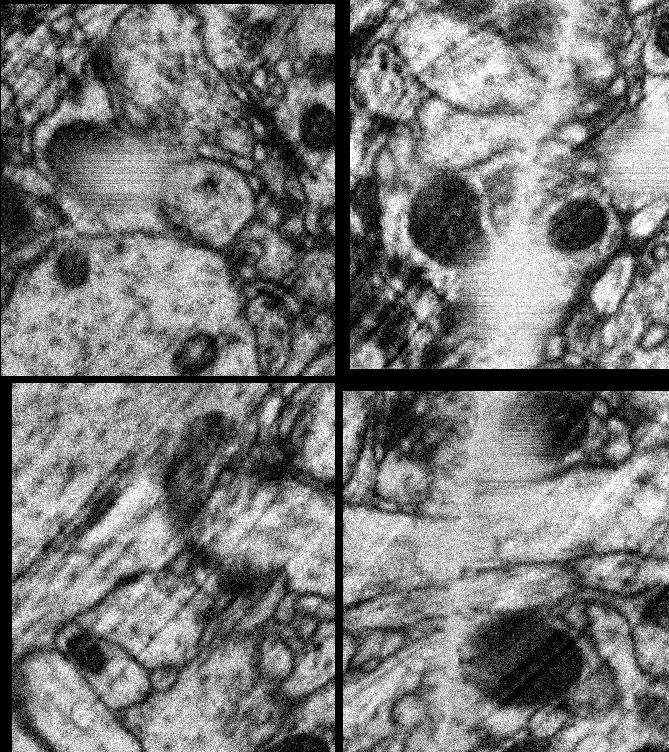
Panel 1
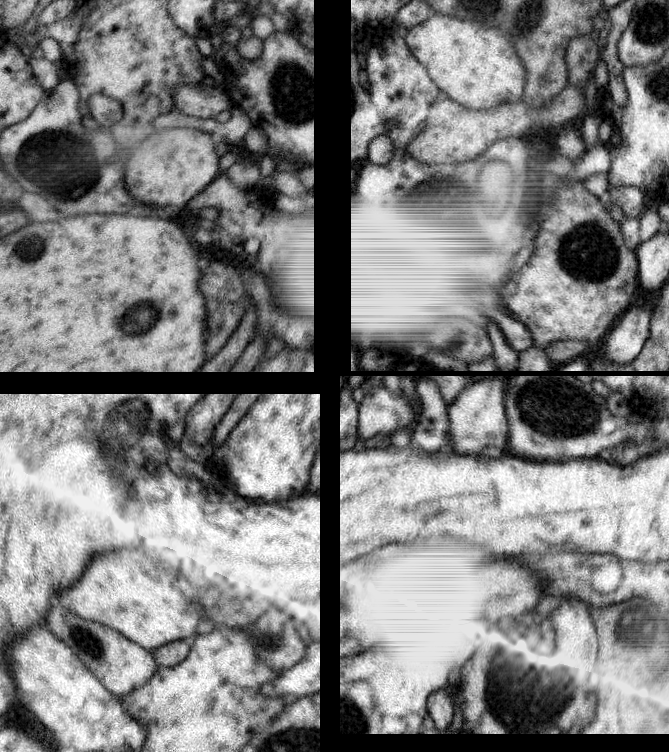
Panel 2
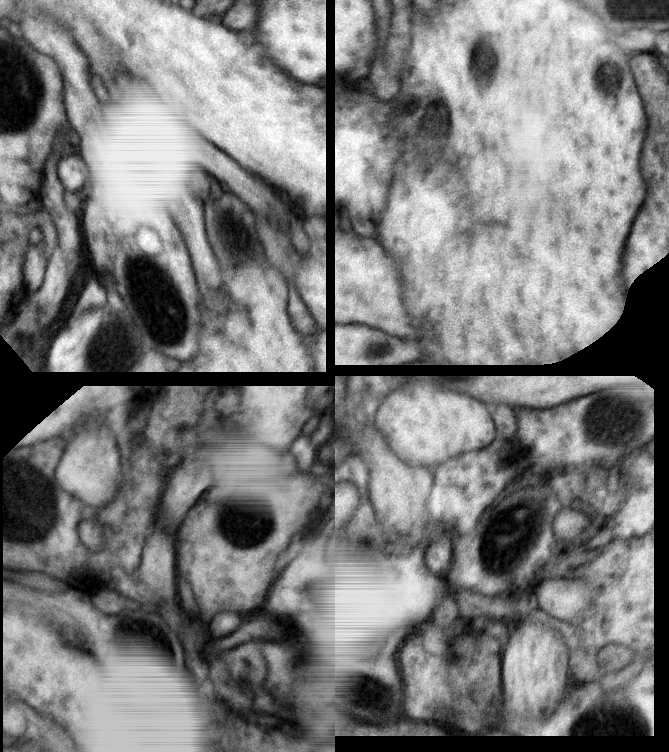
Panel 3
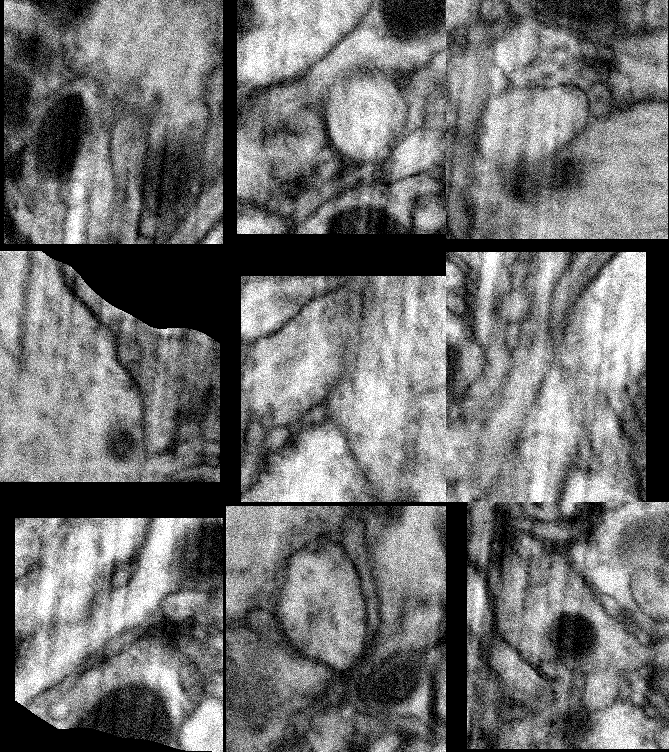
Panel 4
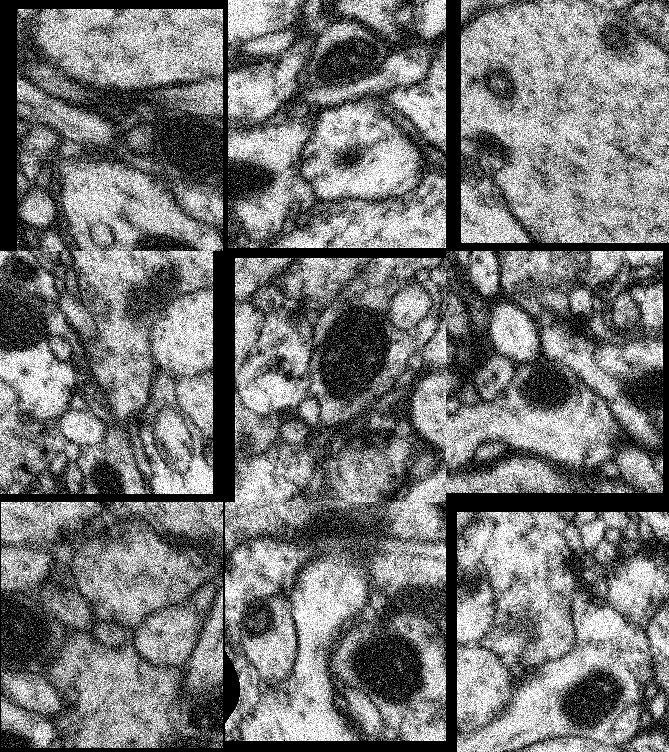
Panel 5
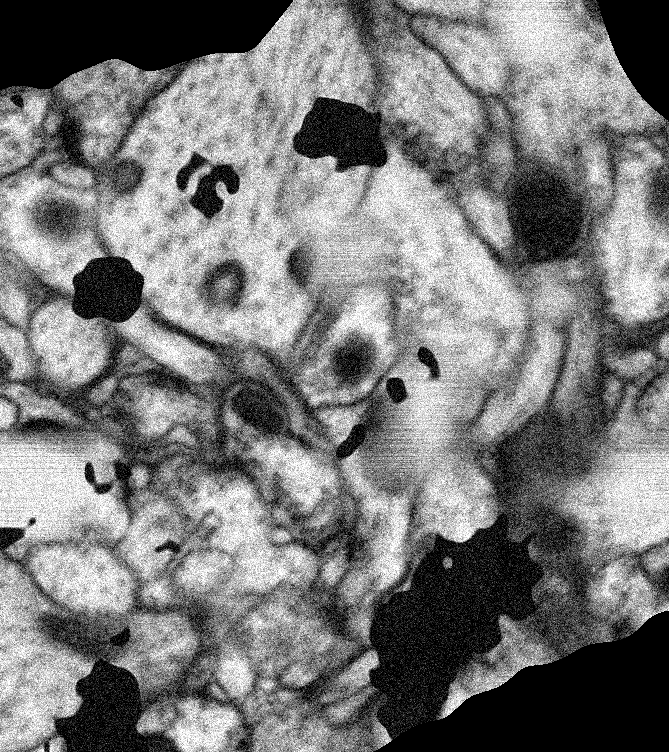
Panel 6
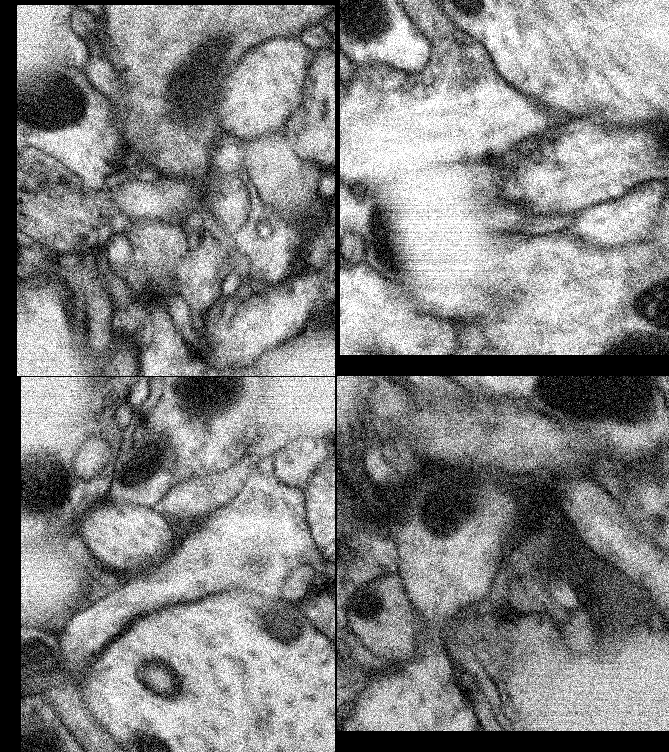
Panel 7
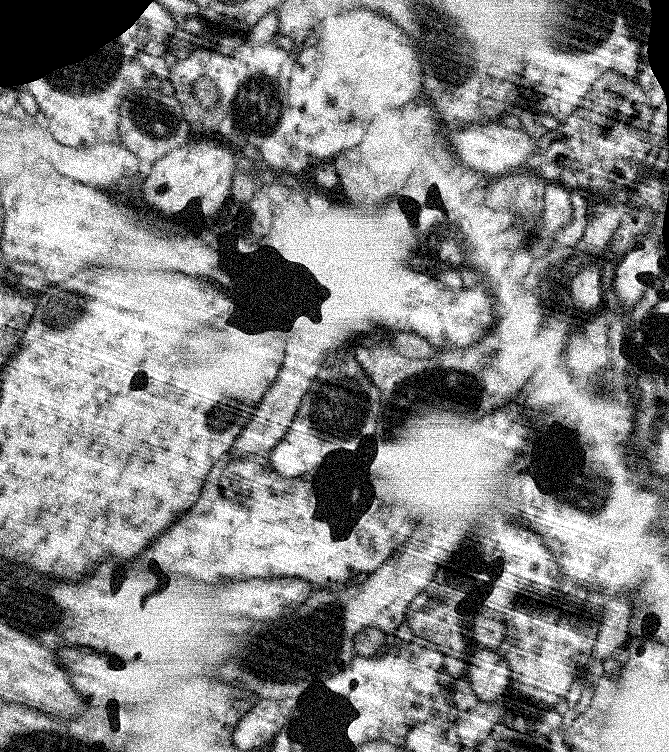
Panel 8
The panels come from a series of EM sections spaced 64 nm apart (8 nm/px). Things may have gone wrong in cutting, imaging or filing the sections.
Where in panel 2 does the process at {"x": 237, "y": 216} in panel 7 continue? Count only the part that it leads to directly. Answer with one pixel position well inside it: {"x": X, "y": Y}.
{"x": 496, "y": 180}

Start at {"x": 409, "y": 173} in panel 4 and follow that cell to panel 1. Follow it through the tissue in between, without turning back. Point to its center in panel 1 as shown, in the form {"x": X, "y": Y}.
{"x": 239, "y": 141}

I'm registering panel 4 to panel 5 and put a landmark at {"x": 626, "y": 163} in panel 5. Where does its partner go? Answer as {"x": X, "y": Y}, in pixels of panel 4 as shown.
{"x": 11, "y": 355}

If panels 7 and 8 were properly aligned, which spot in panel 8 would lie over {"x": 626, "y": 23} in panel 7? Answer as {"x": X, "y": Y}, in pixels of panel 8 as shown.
{"x": 51, "y": 482}

